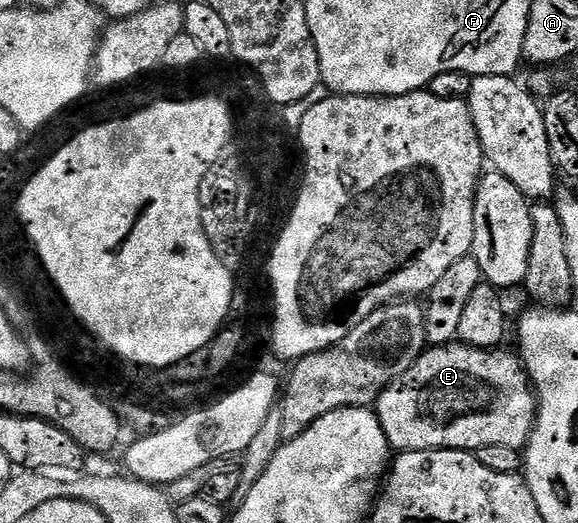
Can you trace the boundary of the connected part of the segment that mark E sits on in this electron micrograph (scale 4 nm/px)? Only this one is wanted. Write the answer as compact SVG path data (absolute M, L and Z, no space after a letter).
M459 342L429 347L406 370L404 376L376 399L374 411L388 439L389 449L421 452L427 448L460 448L477 453L488 446L506 446L523 450L528 447L532 427L536 425L536 393L519 355L505 350L471 348Z

